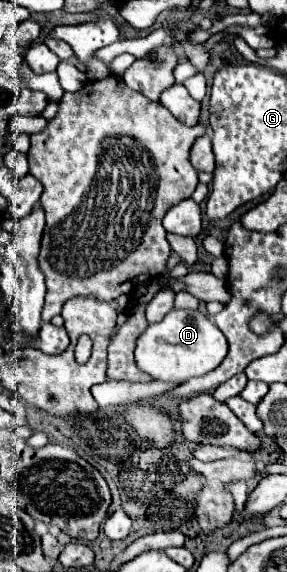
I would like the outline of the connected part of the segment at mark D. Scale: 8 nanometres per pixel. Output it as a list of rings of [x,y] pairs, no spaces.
[[[170,310],[170,314],[162,322],[150,324],[146,328],[146,332],[138,338],[138,344],[136,344],[136,364],[138,364],[138,368],[142,372],[150,374],[154,380],[176,382],[176,384],[182,384],[182,382],[186,382],[194,376],[202,376],[202,374],[212,372],[214,368],[220,366],[220,362],[224,360],[226,354],[228,354],[226,336],[200,310]]]

